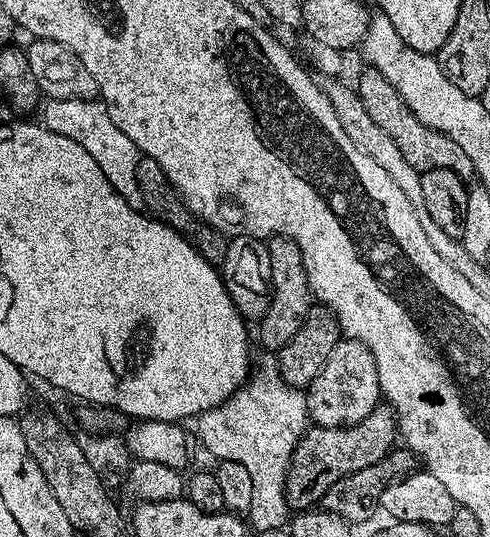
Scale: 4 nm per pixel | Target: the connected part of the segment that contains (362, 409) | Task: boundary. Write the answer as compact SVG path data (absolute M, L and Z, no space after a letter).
M340 340L330 359L326 359L326 367L322 367L308 384L306 396L308 420L313 426L345 429L362 423L362 419L366 419L366 415L370 415L370 411L382 401L374 355L360 341Z

